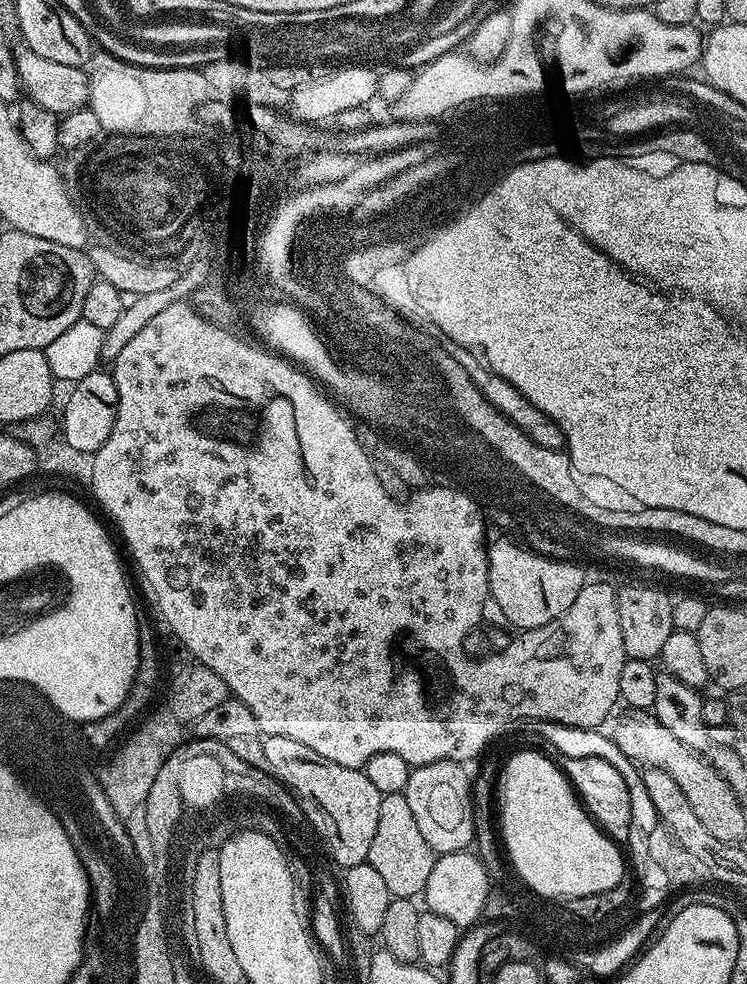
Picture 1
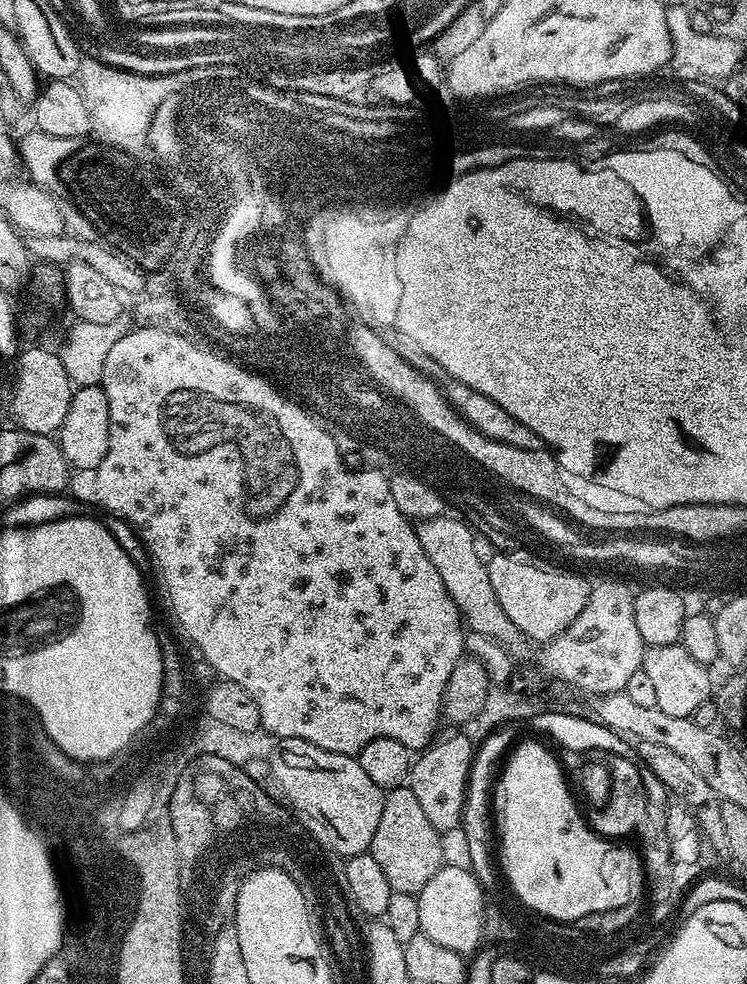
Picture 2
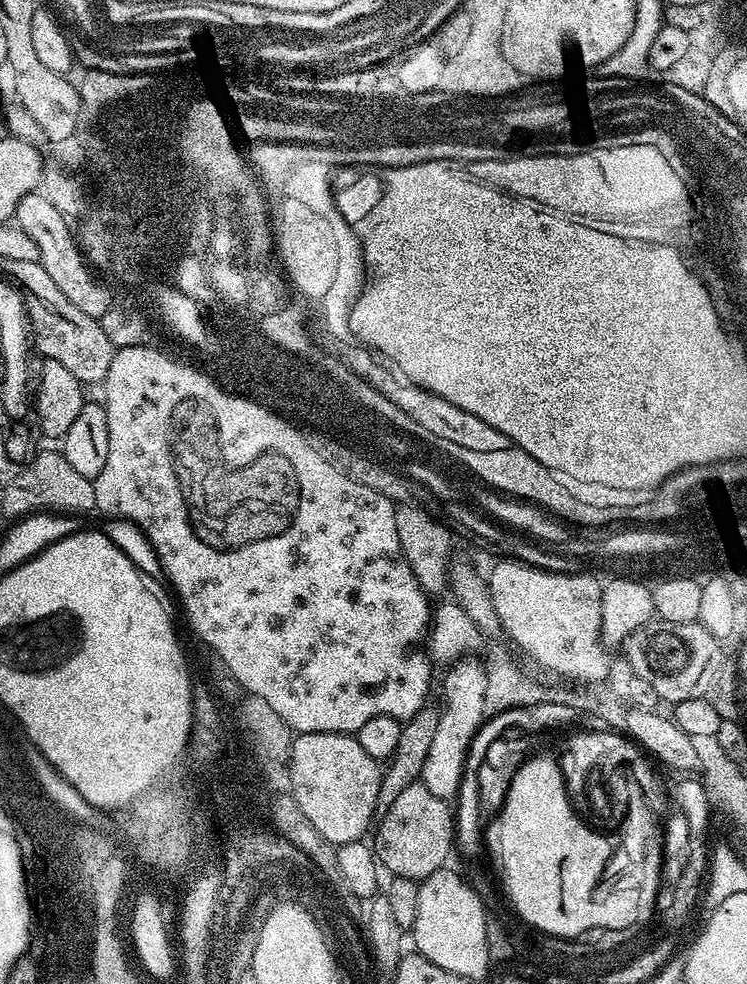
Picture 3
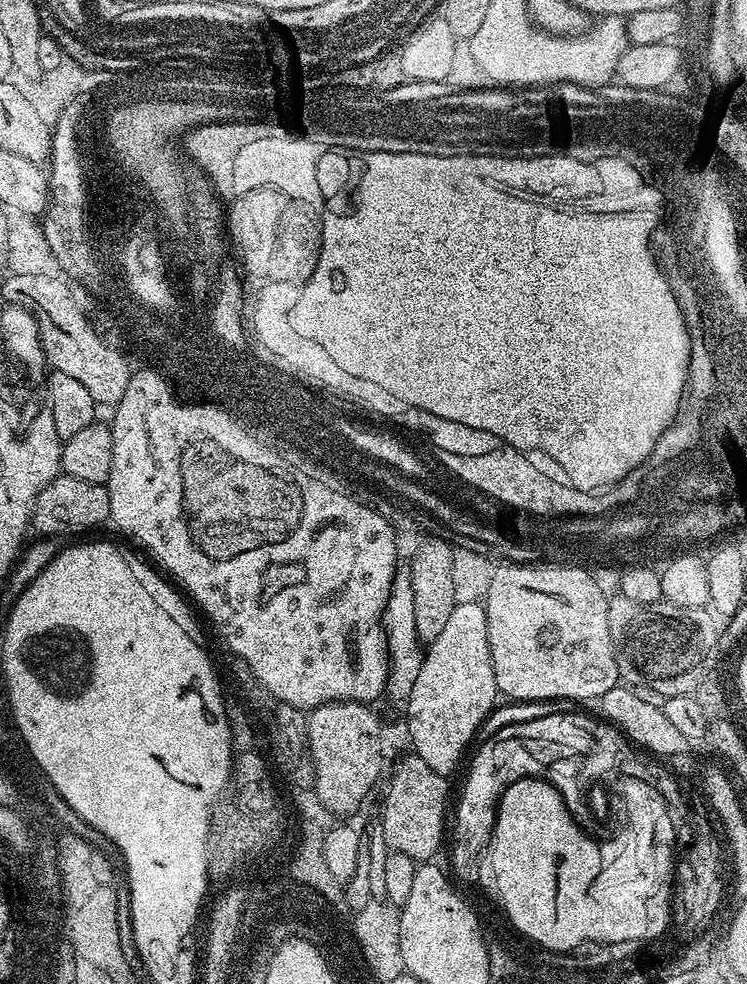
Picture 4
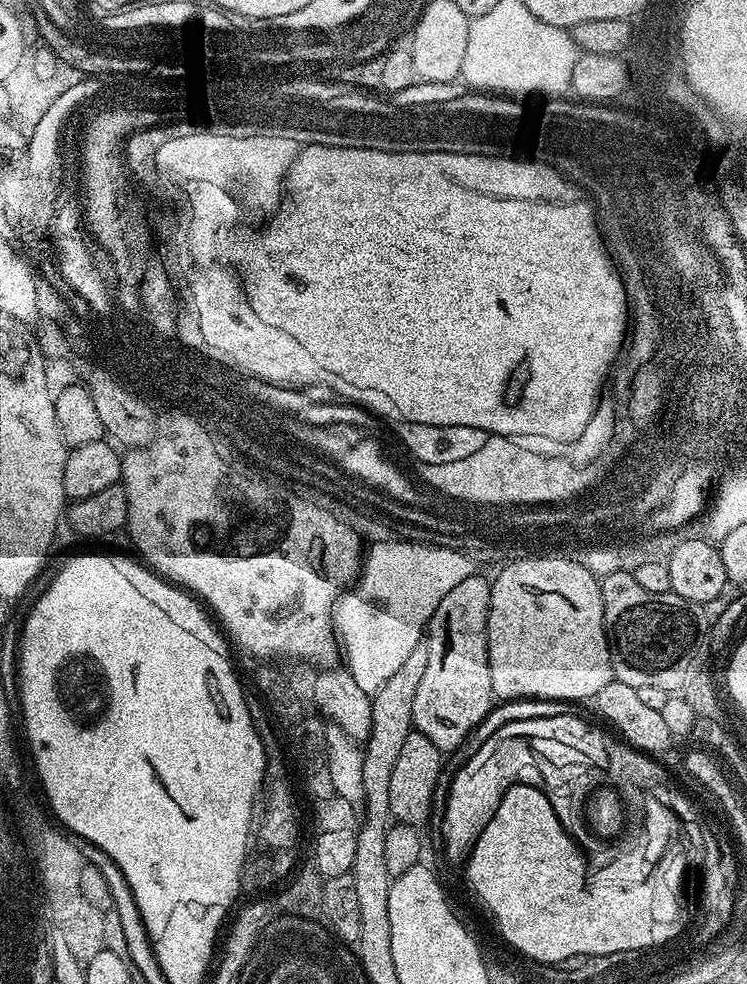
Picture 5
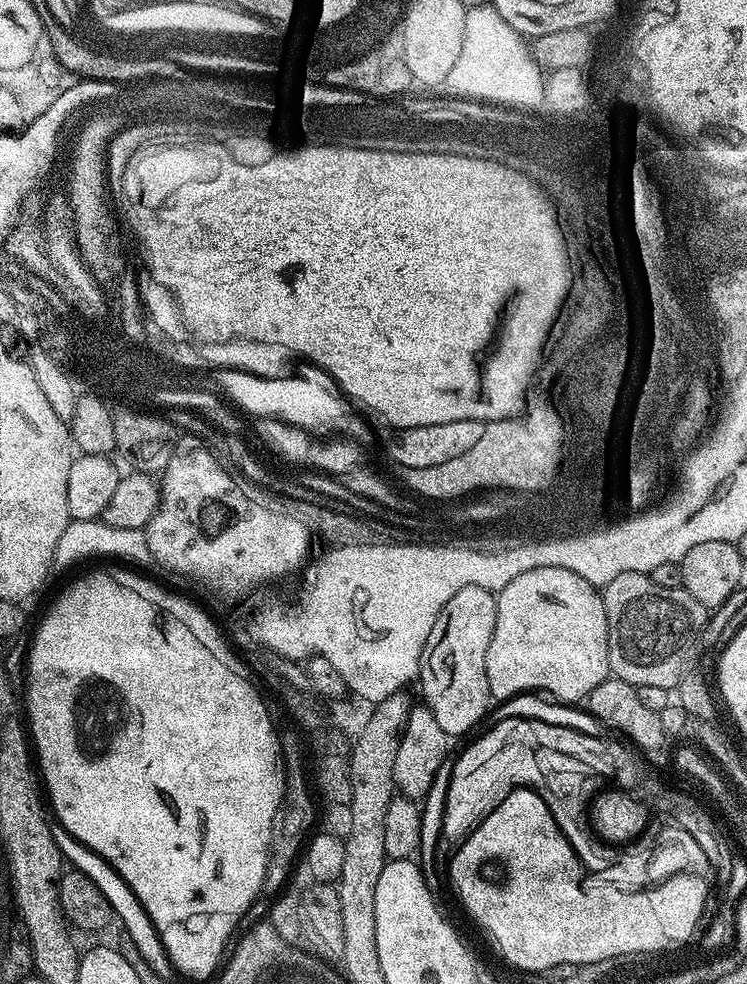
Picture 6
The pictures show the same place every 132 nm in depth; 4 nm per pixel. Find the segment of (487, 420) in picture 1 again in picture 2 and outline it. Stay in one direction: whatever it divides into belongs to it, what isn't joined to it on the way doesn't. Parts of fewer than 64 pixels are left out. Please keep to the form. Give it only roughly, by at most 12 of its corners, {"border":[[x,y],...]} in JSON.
{"border":[[362,337],[381,383],[447,440],[543,505],[561,492],[548,451],[488,436],[404,358]]}

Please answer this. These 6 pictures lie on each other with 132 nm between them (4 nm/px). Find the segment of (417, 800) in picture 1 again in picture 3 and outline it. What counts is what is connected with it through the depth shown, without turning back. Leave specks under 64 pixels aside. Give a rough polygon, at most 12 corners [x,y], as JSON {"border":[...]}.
{"border":[[461,658],[444,676],[444,706],[419,779],[451,801],[486,717],[488,673]]}

